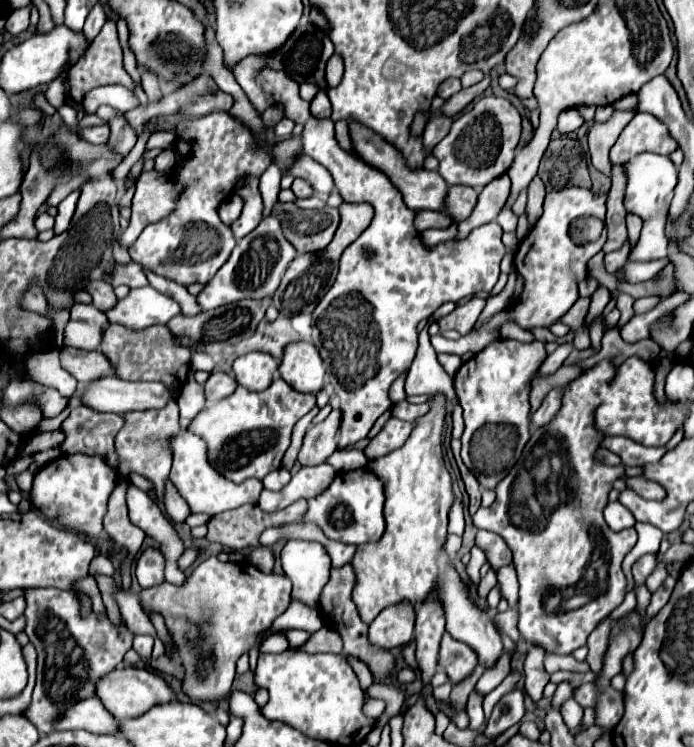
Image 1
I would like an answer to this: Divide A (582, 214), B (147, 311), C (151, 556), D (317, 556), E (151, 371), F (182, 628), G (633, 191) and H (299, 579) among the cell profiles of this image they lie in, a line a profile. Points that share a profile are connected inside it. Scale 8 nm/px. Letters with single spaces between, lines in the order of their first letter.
A
B
C
D H
E
F
G

